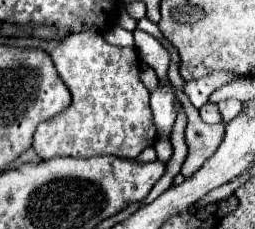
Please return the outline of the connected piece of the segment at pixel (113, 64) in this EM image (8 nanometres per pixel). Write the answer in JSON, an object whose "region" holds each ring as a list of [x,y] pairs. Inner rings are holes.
{"region":[[[83,31],[73,33],[63,39],[55,51],[51,51],[53,63],[69,87],[73,95],[73,103],[53,119],[43,121],[35,135],[33,135],[33,149],[41,161],[49,161],[55,157],[75,157],[75,159],[89,159],[99,155],[111,155],[119,159],[135,159],[145,147],[153,145],[155,141],[155,125],[149,104],[150,92],[139,79],[139,59],[133,47],[115,47],[109,45],[103,33],[97,31]]]}

